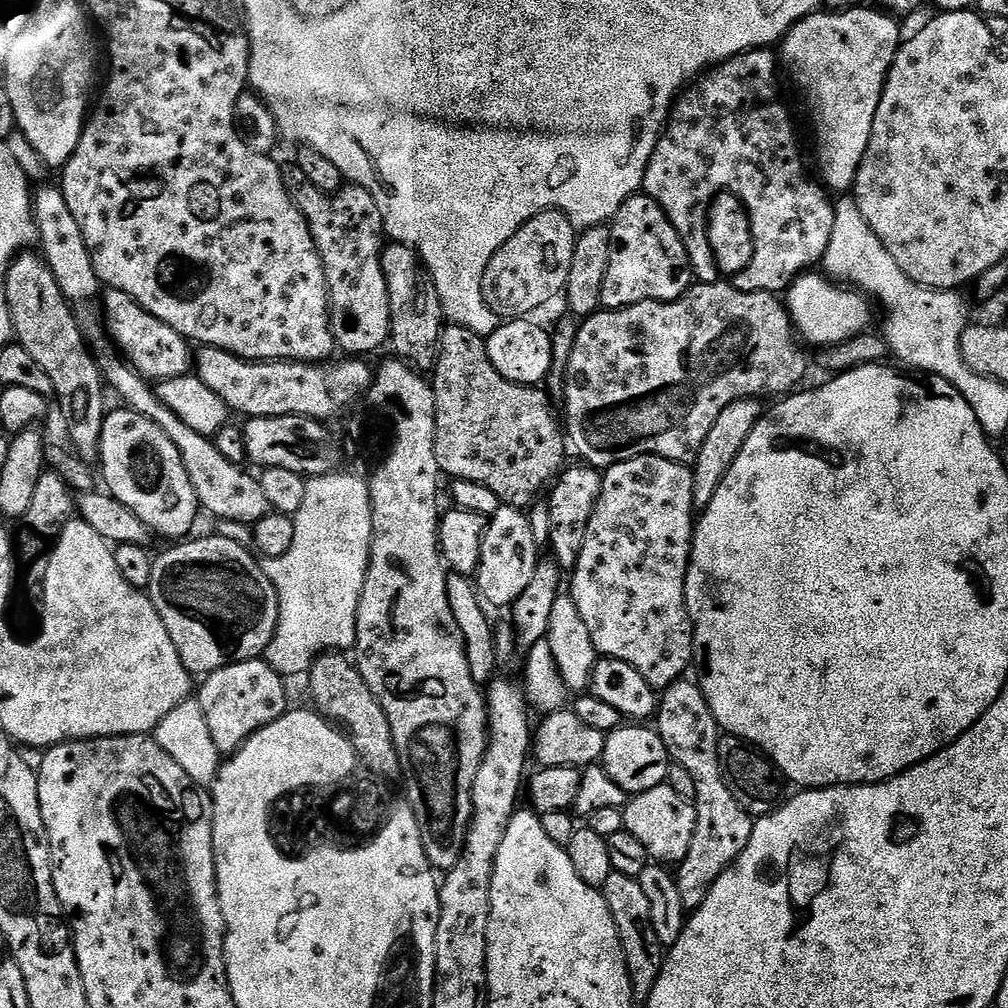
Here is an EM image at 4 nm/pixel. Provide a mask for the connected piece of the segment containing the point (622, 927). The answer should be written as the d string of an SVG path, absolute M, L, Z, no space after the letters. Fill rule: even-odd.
M612 872L606 878L604 901L610 906L610 914L614 918L614 926L618 930L620 945L626 958L626 966L632 983L632 994L637 1001L650 998L650 990L654 990L654 982L658 982L658 974L662 974L666 945L658 942L658 934L654 934L654 922L650 918L650 902L642 890L639 879L621 872Z

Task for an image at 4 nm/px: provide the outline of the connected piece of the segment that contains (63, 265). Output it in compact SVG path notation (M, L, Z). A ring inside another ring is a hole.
M40 186L35 189L33 198L32 198L32 217L36 220L38 225L38 248L44 257L44 261L50 266L50 270L54 274L54 278L58 282L58 286L62 290L62 294L68 299L69 304L73 306L79 306L79 304L84 304L87 300L92 300L101 295L102 285L98 274L94 270L94 262L92 261L92 251L86 246L86 238L82 238L82 230L78 230L78 222L74 222L74 214L70 214L70 206L66 206L66 198L64 197L63 192L60 191L59 187L52 186L52 188L44 188L48 186Z

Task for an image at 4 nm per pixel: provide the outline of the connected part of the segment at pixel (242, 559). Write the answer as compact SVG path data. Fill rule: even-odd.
M219 534L204 536L201 540L191 540L192 539L189 539L187 542L177 543L175 546L172 546L169 552L164 552L161 556L157 555L155 559L153 559L152 577L150 578L146 591L148 597L154 602L158 614L170 634L170 642L174 642L174 646L178 650L178 658L182 658L186 670L192 673L193 677L203 678L214 670L222 670L222 666L230 666L234 663L234 660L235 662L246 662L247 660L263 657L264 652L270 646L270 642L274 638L274 630L278 626L278 610L280 607L278 606L276 588L272 585L270 578L266 576L261 568L261 561L257 559L245 545L239 544L236 541L231 541L230 538L222 537Z

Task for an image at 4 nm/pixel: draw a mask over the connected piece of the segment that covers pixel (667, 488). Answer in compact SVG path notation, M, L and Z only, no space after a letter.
M633 456L617 459L603 473L602 494L598 498L598 506L594 506L594 514L586 526L586 542L582 542L582 554L578 554L578 562L571 569L572 589L570 595L574 606L578 606L578 614L582 614L582 622L586 622L586 630L590 630L590 638L594 641L597 653L601 657L618 658L622 662L630 662L642 678L652 688L663 690L675 680L681 679L684 672L694 660L692 651L692 619L686 606L686 574L688 563L692 557L692 537L694 535L694 517L698 510L694 506L694 478L693 469L687 463L679 460L667 460L661 456Z

